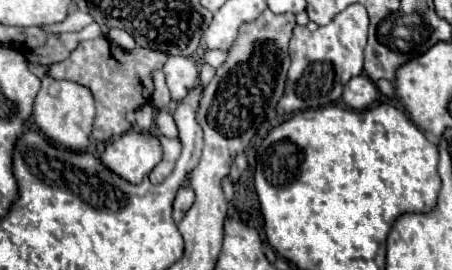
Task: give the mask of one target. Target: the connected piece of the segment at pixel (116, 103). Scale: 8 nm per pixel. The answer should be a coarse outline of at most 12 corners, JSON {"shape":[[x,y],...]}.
{"shape":[[103,36],[53,64],[53,78],[93,92],[91,138],[131,128],[155,90],[167,52],[123,50]]}

